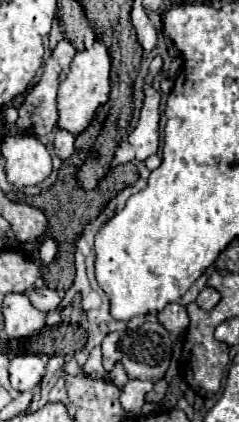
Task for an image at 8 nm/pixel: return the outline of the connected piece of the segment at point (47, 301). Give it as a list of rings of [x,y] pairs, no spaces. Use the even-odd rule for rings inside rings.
[[[47,286],[33,288],[27,296],[29,296],[31,304],[33,304],[37,310],[45,312],[45,314],[47,314],[47,312],[51,312],[51,310],[57,310],[57,308],[59,308],[59,304],[61,304],[61,296],[59,296],[55,290],[47,288]]]

